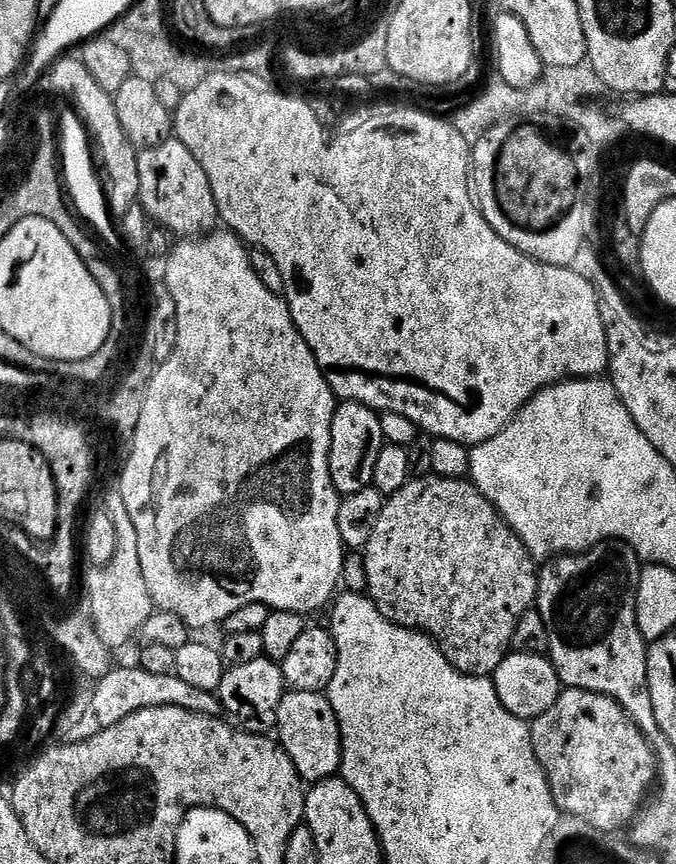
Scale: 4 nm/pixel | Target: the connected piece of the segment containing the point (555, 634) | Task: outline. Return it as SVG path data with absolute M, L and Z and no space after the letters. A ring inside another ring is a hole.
M617 538L595 545L579 554L555 557L554 562L545 568L548 569L539 573L540 591L535 607L549 627L548 652L556 666L556 673L560 675L561 685L564 688L577 688L608 696L617 700L636 724L655 725L654 702L648 689L650 644L640 632L636 613L638 582L642 571L640 555L633 550L631 543Z

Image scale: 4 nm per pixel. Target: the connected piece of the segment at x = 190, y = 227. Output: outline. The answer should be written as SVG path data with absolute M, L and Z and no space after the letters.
M169 138L156 148L143 149L139 153L138 174L140 178L139 207L151 219L165 224L180 238L199 238L209 231L210 185L208 175L198 158L185 143Z

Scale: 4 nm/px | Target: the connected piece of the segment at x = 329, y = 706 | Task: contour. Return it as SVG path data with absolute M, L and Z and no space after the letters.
M287 691L279 706L279 722L276 727L279 743L287 750L302 780L317 784L333 779L343 767L344 747L341 738L340 719L333 703L321 692Z

